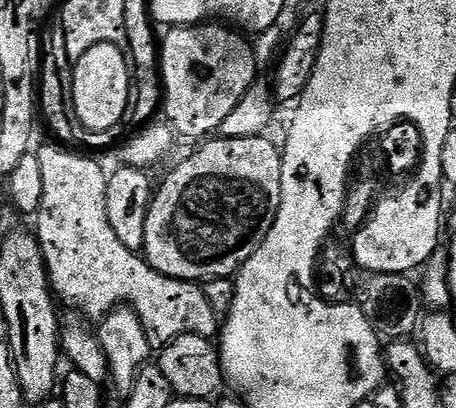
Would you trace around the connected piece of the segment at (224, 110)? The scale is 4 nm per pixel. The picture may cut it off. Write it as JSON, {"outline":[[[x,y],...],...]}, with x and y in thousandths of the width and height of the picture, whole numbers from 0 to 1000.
{"outline":[[[439,56],[434,61],[386,61],[368,69],[366,81],[353,91],[353,267],[366,275],[362,287],[364,304],[373,306],[377,319],[395,338],[401,336],[436,336],[434,341],[454,341],[465,331],[480,326],[485,301],[493,301],[493,292],[502,292],[502,282],[511,272],[511,262],[520,262],[520,252],[529,252],[529,243],[546,223],[546,213],[559,206],[564,181],[559,181],[559,120],[531,91],[531,78],[518,76],[513,69],[500,66],[489,56]]]}

